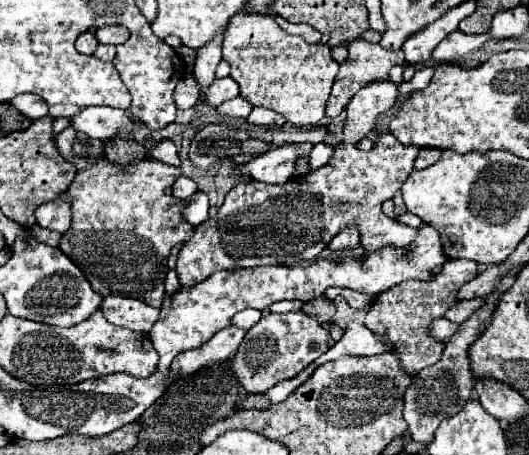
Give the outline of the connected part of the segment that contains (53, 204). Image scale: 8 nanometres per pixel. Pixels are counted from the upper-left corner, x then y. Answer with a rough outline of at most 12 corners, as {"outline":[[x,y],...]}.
{"outline":[[59,195],[39,205],[41,227],[65,233],[71,225],[71,205]]}

